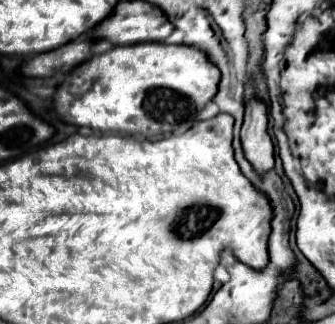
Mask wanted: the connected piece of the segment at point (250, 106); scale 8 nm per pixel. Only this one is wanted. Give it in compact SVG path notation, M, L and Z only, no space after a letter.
M245 83L245 121L241 127L241 143L245 159L259 175L273 169L273 143L267 133L265 103L253 97L253 85Z

